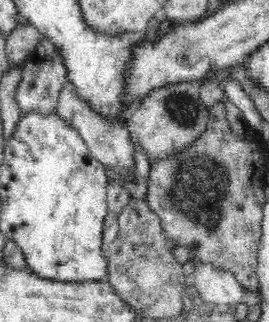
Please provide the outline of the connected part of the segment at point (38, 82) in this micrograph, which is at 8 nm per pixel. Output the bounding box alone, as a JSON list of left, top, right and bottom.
[16,39,68,114]

